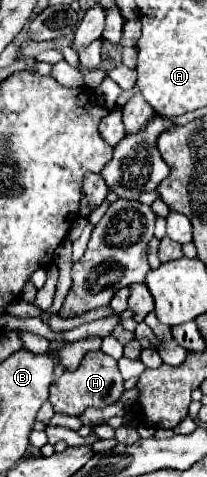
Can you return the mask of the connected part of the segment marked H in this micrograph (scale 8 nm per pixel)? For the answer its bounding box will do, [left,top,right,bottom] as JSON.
[49,350,125,416]

